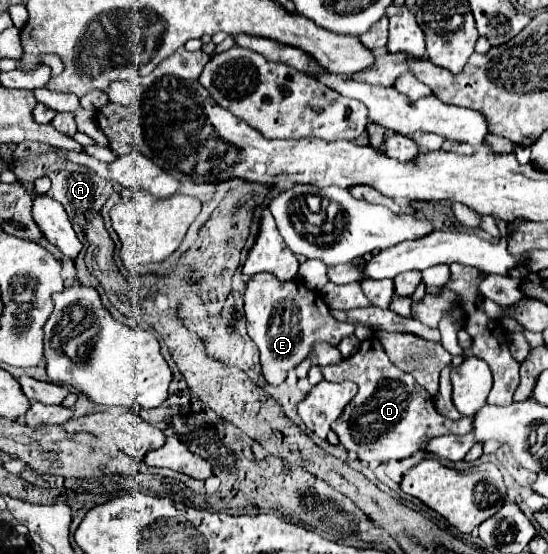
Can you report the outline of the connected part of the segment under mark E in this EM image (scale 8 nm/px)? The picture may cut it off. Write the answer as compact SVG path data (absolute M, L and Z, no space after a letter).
M257 274L249 280L245 290L245 316L247 332L261 352L263 376L271 386L279 386L291 368L307 358L315 344L327 342L337 346L347 336L347 324L337 322L323 298L311 292L301 280L279 282L273 274Z

